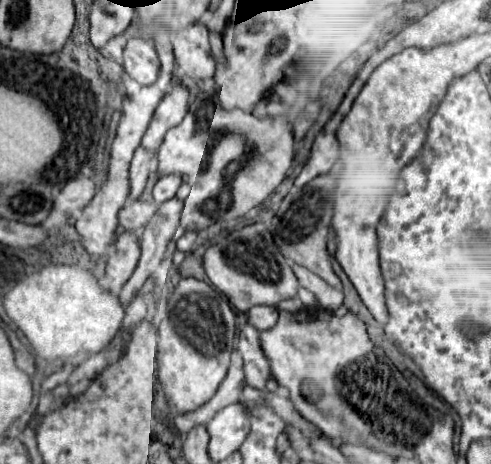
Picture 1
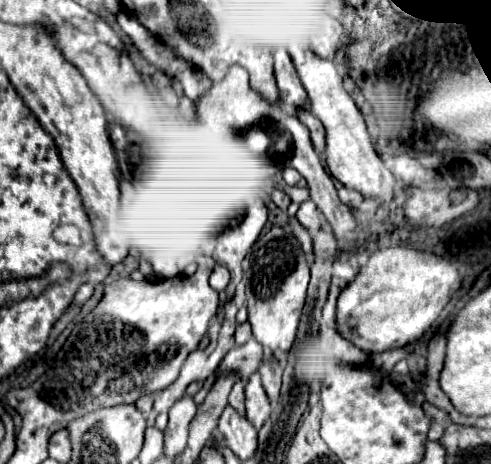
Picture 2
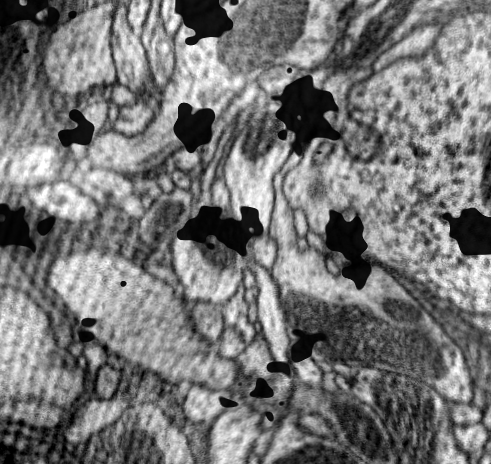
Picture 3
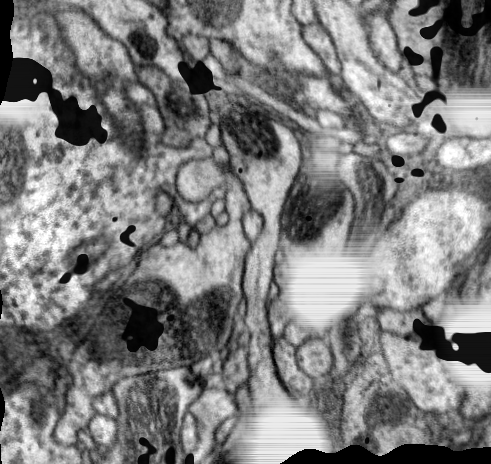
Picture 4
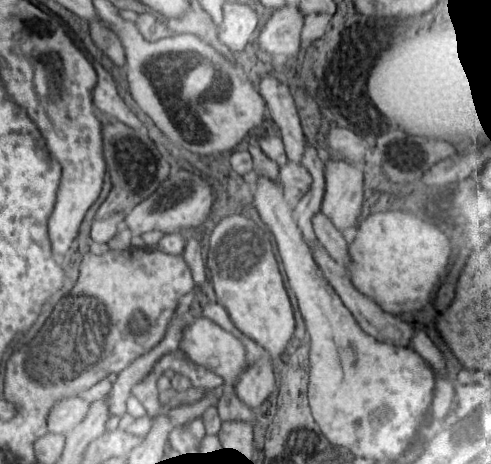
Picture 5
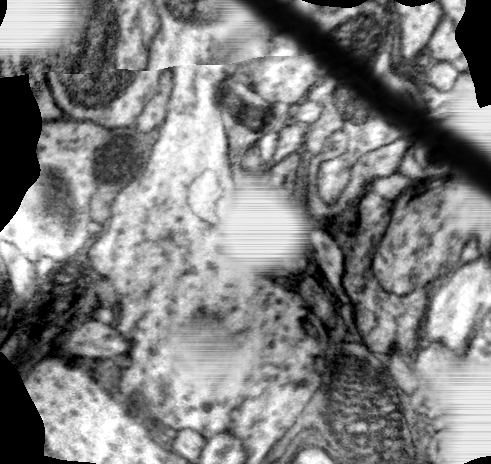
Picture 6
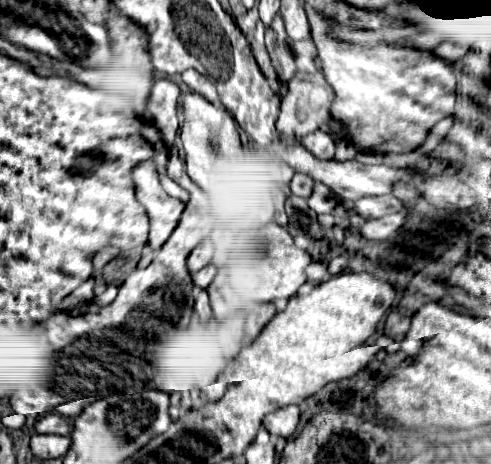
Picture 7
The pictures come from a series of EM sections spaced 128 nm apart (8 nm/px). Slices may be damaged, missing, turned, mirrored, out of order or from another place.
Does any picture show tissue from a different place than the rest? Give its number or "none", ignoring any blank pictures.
6

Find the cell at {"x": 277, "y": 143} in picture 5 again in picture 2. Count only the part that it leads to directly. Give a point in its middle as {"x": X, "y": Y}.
{"x": 290, "y": 177}

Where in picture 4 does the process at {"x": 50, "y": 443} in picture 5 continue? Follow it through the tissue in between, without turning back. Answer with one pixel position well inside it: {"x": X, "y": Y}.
{"x": 104, "y": 430}

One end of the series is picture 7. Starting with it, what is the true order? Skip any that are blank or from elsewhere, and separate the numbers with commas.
7, 3, 4, 2, 1, 5

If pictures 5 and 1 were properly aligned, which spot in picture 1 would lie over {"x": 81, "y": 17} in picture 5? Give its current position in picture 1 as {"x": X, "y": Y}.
{"x": 338, "y": 81}

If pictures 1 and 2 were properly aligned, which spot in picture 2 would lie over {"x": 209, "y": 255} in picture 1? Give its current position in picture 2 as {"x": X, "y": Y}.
{"x": 256, "y": 214}

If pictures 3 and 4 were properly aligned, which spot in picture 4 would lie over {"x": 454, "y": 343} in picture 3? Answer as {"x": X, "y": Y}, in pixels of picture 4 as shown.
{"x": 79, "y": 344}

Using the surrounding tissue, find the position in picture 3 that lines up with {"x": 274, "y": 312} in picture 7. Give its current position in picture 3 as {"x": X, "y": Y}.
{"x": 193, "y": 300}

